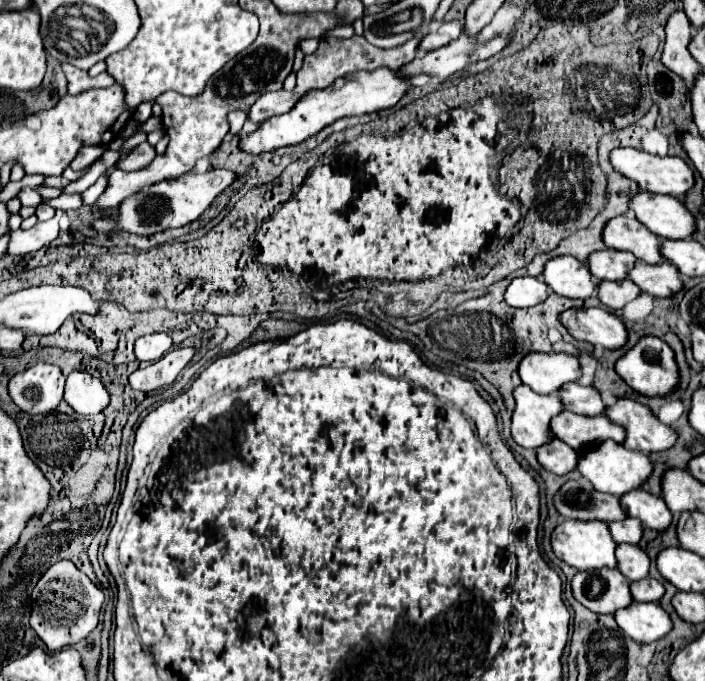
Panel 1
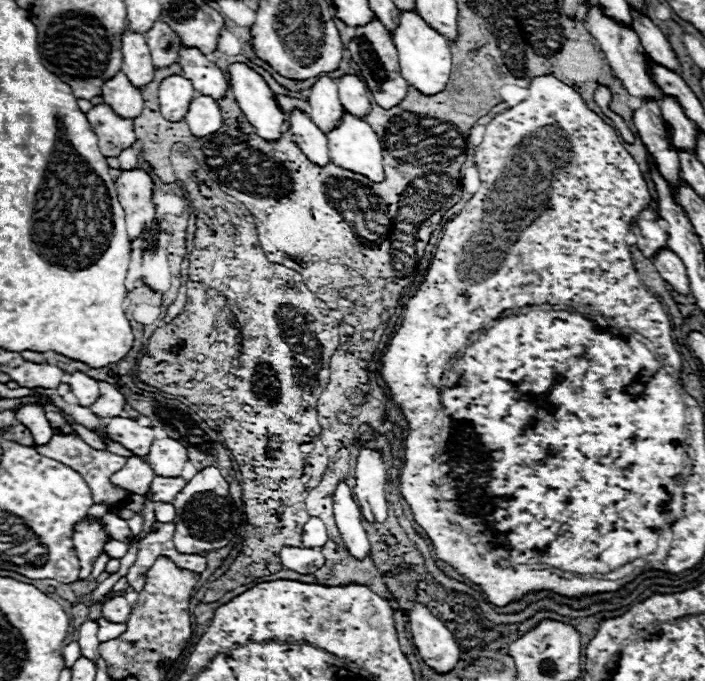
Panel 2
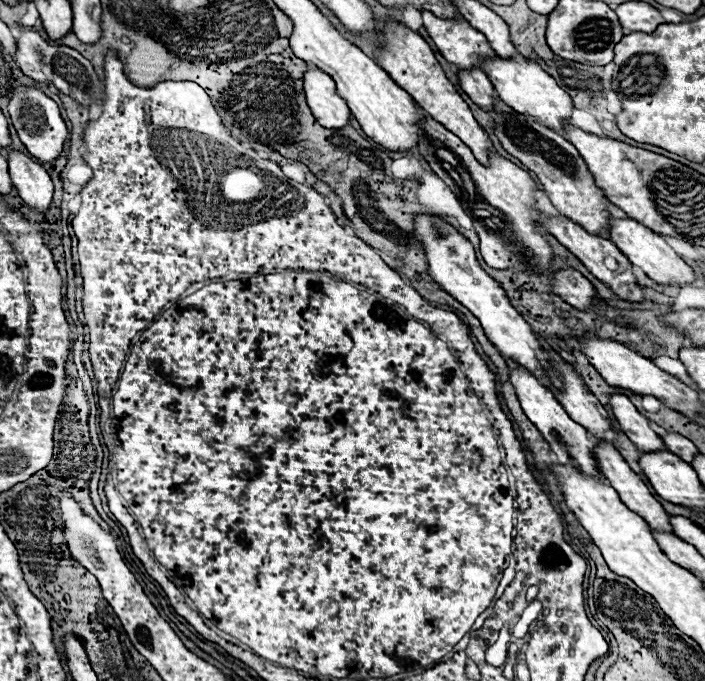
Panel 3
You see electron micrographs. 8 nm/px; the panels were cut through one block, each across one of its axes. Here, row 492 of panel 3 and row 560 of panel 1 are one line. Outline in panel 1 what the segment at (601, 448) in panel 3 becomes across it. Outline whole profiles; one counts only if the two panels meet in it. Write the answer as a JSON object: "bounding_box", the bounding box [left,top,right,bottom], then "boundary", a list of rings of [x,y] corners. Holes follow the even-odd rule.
{"bounding_box":[616,544,650,580],"boundary":[[[618,544],[616,548],[616,558],[618,558],[618,570],[630,580],[644,580],[648,578],[650,572],[650,558],[640,546],[632,544]]]}

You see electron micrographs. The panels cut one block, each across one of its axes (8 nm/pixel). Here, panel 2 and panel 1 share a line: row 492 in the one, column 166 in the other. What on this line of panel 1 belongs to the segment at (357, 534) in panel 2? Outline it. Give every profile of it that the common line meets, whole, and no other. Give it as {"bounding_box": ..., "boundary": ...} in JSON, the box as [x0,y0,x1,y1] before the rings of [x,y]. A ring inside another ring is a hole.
{"bounding_box":[136,332,172,362],"boundary":[[[164,332],[160,334],[148,334],[142,336],[140,340],[136,340],[136,358],[140,362],[156,362],[160,360],[168,350],[172,348],[172,338]]]}

